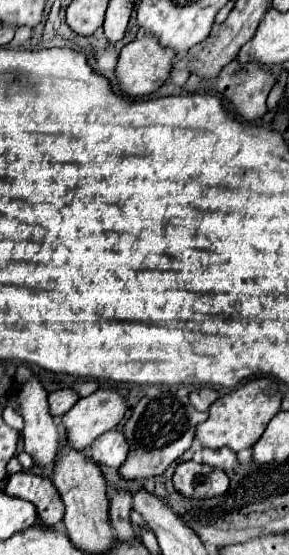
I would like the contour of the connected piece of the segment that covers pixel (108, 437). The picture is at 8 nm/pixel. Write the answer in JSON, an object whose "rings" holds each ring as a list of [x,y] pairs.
{"rings":[[[108,431],[100,435],[92,447],[90,447],[90,457],[98,465],[108,465],[108,467],[120,467],[126,461],[126,455],[130,451],[130,445],[124,437],[122,431]]]}

